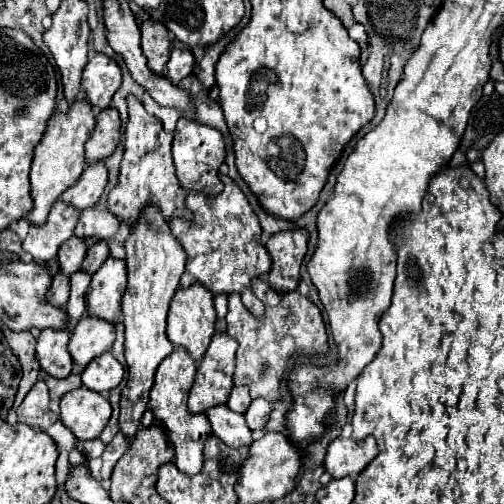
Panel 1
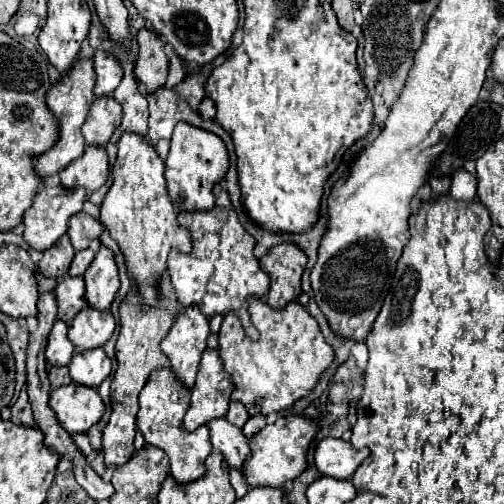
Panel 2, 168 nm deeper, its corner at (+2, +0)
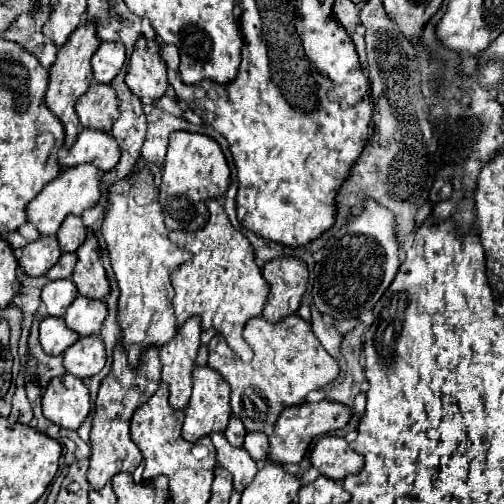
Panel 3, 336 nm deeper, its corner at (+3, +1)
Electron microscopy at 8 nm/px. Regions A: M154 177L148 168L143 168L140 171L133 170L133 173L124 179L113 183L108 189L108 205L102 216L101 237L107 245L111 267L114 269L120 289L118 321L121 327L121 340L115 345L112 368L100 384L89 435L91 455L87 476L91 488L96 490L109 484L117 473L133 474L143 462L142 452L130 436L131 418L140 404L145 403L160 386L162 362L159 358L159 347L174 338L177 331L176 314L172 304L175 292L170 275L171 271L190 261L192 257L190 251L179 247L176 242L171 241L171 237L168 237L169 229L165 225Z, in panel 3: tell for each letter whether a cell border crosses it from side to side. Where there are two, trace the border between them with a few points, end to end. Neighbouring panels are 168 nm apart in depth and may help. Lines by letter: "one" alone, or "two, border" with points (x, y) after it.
A: two, border (120, 341), (128, 361), (132, 364), (138, 361), (148, 346), (154, 344), (158, 348)

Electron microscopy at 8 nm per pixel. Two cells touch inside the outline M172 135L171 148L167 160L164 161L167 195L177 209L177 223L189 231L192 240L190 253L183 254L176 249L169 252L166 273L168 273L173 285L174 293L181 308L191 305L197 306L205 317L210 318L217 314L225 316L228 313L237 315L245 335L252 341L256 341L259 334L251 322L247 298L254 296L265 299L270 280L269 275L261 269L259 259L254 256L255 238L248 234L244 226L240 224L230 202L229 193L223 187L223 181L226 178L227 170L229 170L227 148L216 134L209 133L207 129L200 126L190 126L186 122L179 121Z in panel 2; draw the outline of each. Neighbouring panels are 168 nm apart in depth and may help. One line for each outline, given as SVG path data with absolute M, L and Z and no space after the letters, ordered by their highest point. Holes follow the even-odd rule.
M181 121L176 124L172 135L170 140L171 148L167 160L164 161L164 177L167 185L167 195L171 203L180 213L211 210L215 206L213 188L218 183L223 184L227 170L229 170L229 154L227 154L224 142L216 134L209 133L205 128L190 126Z
M223 184L213 188L215 206L208 211L177 212L177 223L189 231L192 240L190 253L183 254L172 249L168 255L167 270L174 293L181 308L197 306L205 317L233 313L241 322L245 335L252 341L259 338L251 322L247 298L265 299L270 280L261 269L259 259L254 256L255 238L248 234L237 219L229 193Z

